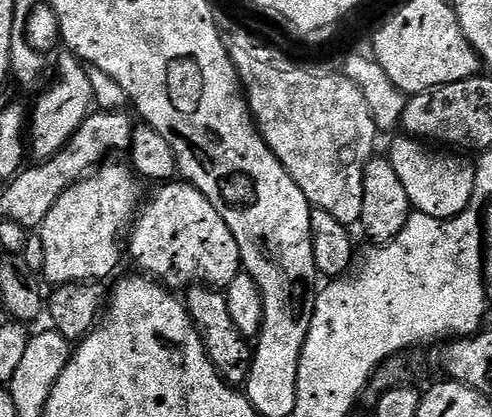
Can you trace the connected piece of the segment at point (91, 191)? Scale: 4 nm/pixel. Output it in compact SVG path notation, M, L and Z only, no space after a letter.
M102 163L72 184L61 195L59 202L51 206L51 214L47 214L41 223L39 235L43 242L43 276L46 281L50 280L50 285L108 281L108 276L121 260L121 252L123 256L123 240L117 236L124 237L138 219L143 204L142 181L128 163L109 163Z

